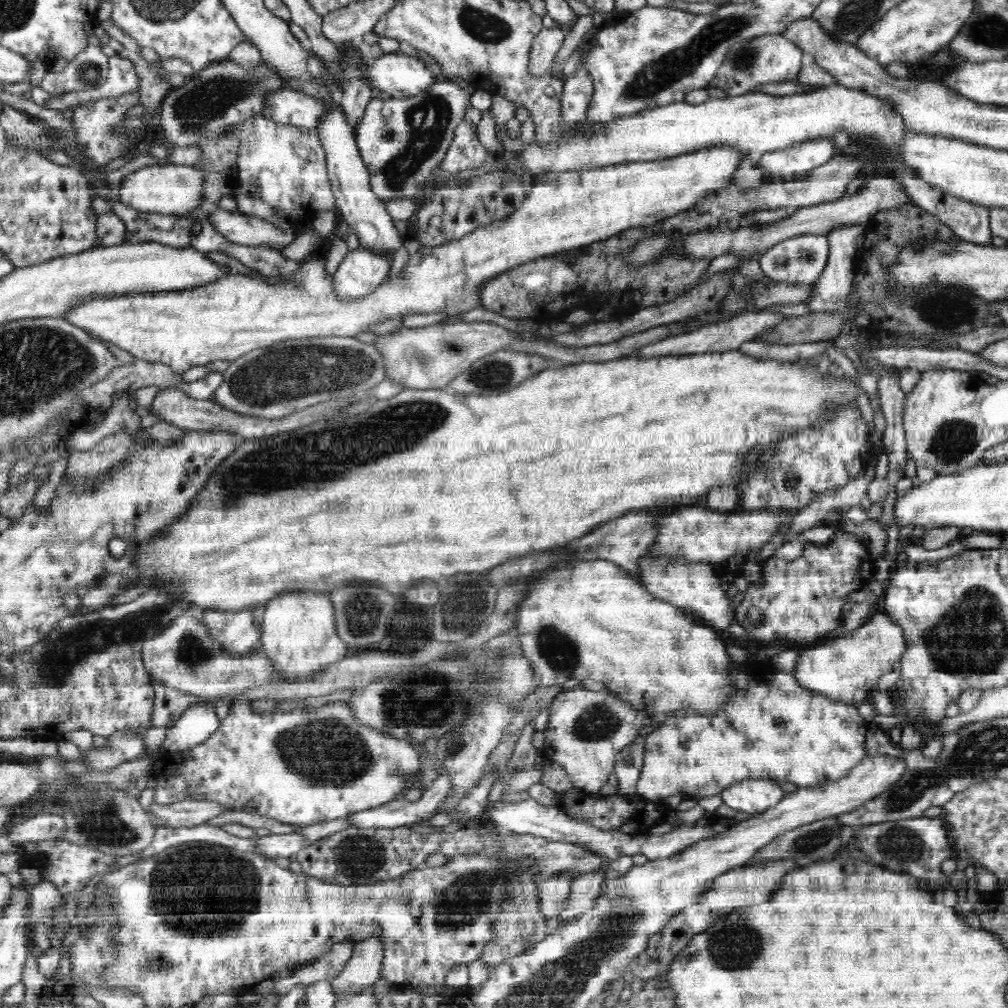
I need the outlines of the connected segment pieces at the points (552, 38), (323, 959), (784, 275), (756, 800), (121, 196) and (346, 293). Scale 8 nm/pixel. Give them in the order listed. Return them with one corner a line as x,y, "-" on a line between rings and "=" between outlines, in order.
543,27
534,37
529,52
530,64
528,64
532,75
544,77
552,69
554,58
565,36
562,29
=
342,940
342,943
334,944
334,947
314,962
294,970
292,975
276,982
272,992
283,996
297,984
308,985
322,980
331,981
350,960
354,948
353,940
=
803,234
772,245
758,260
764,276
773,283
812,285
823,273
828,257
828,239
825,235
=
771,779
743,780
734,783
721,792
721,798
726,806
740,813
762,813
774,808
787,795
=
166,163
164,165
144,166
128,174
117,192
118,202
141,212
176,214
186,216
192,210
206,204
204,198
204,169
192,165
=
357,248
347,253
334,273
338,300
356,300
372,292
393,267
393,260
376,248

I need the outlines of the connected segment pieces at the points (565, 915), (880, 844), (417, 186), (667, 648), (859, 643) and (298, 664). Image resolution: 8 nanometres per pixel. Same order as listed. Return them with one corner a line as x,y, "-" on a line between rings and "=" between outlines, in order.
590,872
578,878
571,888
563,911
559,914
561,922
566,922
590,910
600,894
603,894
605,872
=
942,818
902,819
859,826
852,831
854,843
871,862
880,864
886,870
926,880
930,888
944,886
948,876
942,872
942,862
954,856
952,844
948,840
948,830
=
442,80
428,91
409,98
396,99
380,94
373,95
372,102
365,109
363,120
358,123
355,136
359,154
370,173
372,191
379,199
386,202
394,198
416,197
422,190
426,178
430,176
432,168
436,168
448,153
458,124
465,121
466,110
471,106
470,98
474,92
475,88
470,84
462,88
452,81
=
578,561
578,564
543,573
530,585
515,620
517,639
539,686
562,685
568,680
602,682
633,709
648,715
682,708
715,715
734,694
729,676
731,657
713,628
699,626
699,621
680,607
652,597
641,583
614,562
=
875,612
863,626
852,633
835,638
830,637
828,644
804,650
798,658
792,674
798,681
798,685
808,691
820,693
832,701
858,705
867,698
870,692
878,690
880,676
892,672
892,670
898,670
899,658
906,650
903,634
902,627
898,627
896,621
890,619
886,614
=
294,592
279,595
264,610
260,648
286,683
302,683
346,656
347,644
336,631
329,594

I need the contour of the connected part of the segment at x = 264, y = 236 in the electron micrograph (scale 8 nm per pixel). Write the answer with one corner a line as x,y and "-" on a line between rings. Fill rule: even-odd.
221,209
212,214
210,221
212,227
230,242
251,247
287,247
297,235
294,231
278,228
266,220

